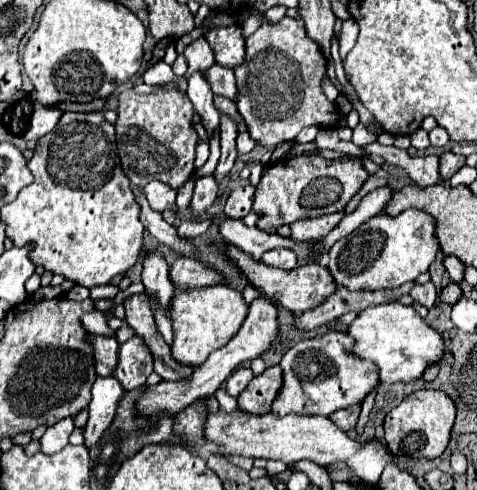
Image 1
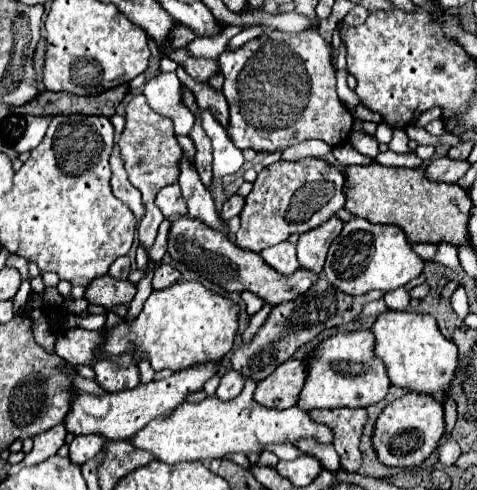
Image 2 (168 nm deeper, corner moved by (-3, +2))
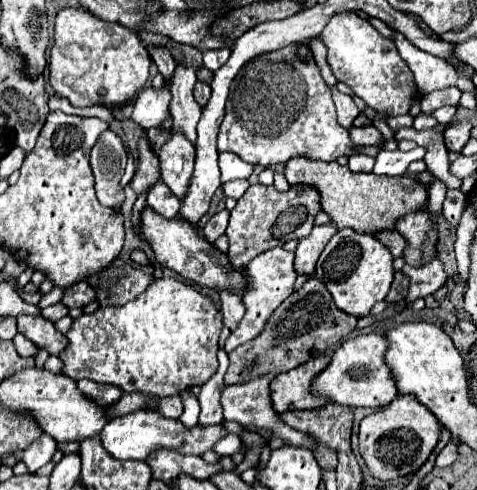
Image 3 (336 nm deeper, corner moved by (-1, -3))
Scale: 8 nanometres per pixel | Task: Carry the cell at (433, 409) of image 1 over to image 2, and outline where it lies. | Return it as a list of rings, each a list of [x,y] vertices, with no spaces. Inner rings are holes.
[[[407,392],[405,396],[393,400],[379,414],[379,418],[375,420],[371,444],[381,464],[409,468],[409,466],[419,466],[425,458],[429,458],[443,434],[445,434],[443,406],[433,396]]]

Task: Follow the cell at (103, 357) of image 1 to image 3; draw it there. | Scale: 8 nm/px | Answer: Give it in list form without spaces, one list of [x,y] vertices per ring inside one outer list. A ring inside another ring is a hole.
[[[19,315],[17,329],[27,339],[31,339],[35,345],[47,349],[51,355],[61,355],[61,349],[65,349],[65,335],[57,333],[55,325],[51,321],[47,321],[45,317]]]

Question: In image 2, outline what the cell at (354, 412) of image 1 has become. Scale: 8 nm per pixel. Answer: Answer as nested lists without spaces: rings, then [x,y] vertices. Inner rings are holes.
[[[335,408],[335,410],[311,410],[309,418],[325,424],[333,432],[333,446],[339,454],[341,468],[355,474],[361,466],[359,438],[367,422],[365,408]]]

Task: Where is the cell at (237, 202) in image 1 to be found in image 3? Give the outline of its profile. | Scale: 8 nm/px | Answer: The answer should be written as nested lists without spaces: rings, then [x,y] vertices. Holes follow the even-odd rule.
[[[227,209],[215,213],[215,215],[207,221],[207,225],[203,227],[203,237],[207,237],[207,241],[213,243],[219,235],[225,233],[225,229],[227,229],[227,221],[229,221],[229,211],[227,211]]]

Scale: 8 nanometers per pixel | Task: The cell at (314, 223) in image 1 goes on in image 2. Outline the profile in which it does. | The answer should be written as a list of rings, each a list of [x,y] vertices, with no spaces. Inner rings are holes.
[[[331,216],[319,228],[313,228],[311,232],[301,234],[299,242],[297,242],[297,260],[299,260],[299,266],[305,268],[305,270],[311,270],[315,274],[319,274],[323,270],[327,250],[329,250],[331,242],[339,236],[341,228],[343,228],[343,222],[337,216]]]

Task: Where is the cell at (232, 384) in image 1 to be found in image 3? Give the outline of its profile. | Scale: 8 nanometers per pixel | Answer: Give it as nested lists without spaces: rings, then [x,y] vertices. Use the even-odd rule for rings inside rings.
[[[221,349],[219,351],[219,369],[217,369],[217,373],[201,387],[201,393],[199,393],[199,403],[201,403],[199,423],[201,425],[215,425],[215,423],[223,421],[221,393],[225,389],[225,383],[223,383],[225,371],[227,371],[227,353]]]

